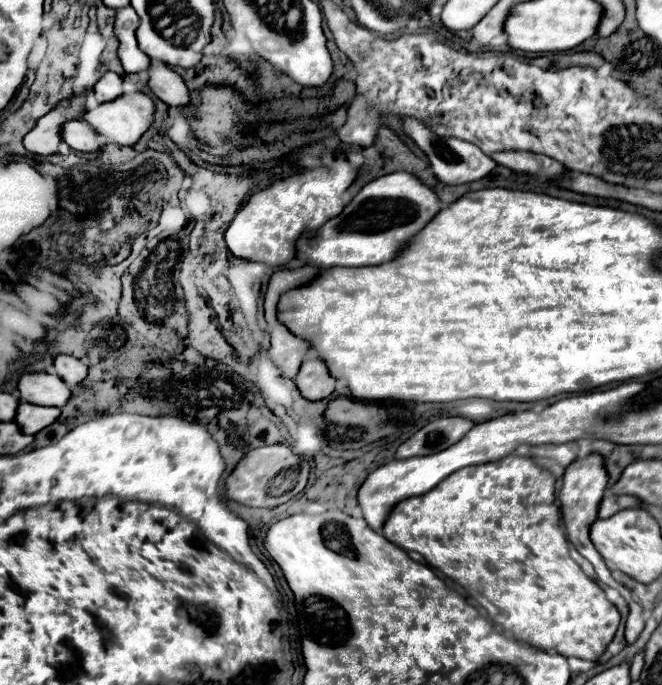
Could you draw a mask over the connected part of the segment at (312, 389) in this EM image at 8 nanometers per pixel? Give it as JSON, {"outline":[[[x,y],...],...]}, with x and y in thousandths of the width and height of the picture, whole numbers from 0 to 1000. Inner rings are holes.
{"outline":[[[465,521],[456,530],[453,545],[447,547],[447,565],[465,585],[498,580],[505,571],[505,559],[508,556],[502,553],[502,547],[495,547],[495,539],[483,521]]]}

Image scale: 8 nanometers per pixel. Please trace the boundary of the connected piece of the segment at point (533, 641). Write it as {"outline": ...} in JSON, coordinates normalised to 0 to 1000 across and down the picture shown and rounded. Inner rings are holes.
{"outline":[[[767,664],[749,676],[734,676],[734,679],[719,679],[719,682],[704,682],[704,685],[695,685],[689,691],[683,691],[680,696],[674,696],[665,708],[659,708],[653,717],[647,717],[644,723],[637,726],[619,726],[619,728],[610,728],[607,734],[595,737],[592,740],[592,749],[586,752],[586,758],[580,761],[580,784],[586,790],[592,790],[595,796],[610,801],[616,807],[621,816],[650,825],[653,834],[675,853],[680,860],[686,860],[689,866],[695,866],[707,880],[715,886],[719,886],[722,895],[740,907],[740,912],[755,921],[767,921],[770,927],[776,927],[782,936],[789,939],[798,939],[804,945],[813,945],[813,947],[840,947],[846,956],[852,959],[873,959],[873,962],[882,962],[888,965],[903,965],[906,956],[915,950],[918,939],[924,936],[931,918],[934,918],[934,909],[937,909],[937,895],[934,889],[915,874],[912,863],[882,839],[882,834],[876,831],[876,825],[861,813],[858,807],[858,787],[855,787],[855,769],[846,764],[846,743],[840,737],[840,696],[807,676],[804,667],[785,667],[785,664]]]}

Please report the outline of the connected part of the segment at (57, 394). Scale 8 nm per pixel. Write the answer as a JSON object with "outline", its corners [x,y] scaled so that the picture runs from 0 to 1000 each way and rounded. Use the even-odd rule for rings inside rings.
{"outline":[[[76,545],[33,547],[27,571],[30,571],[30,585],[69,594],[97,594],[109,577],[91,550]]]}

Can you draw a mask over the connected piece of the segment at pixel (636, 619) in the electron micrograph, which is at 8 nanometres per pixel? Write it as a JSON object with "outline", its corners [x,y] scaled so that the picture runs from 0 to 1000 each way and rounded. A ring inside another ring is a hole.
{"outline":[[[952,877],[949,886],[952,886],[952,898],[946,907],[946,936],[955,942],[973,918],[973,904],[970,904],[970,886],[961,877]]]}

